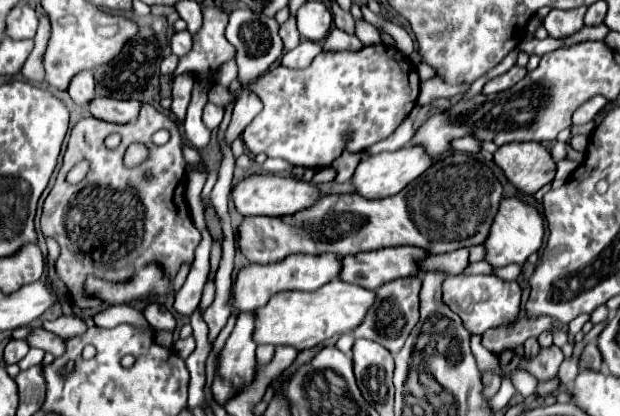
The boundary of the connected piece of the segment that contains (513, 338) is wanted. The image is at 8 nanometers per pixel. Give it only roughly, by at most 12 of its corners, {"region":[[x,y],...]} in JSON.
{"region":[[529,315],[511,325],[489,329],[481,345],[493,355],[515,351],[527,337],[550,330],[553,343],[563,347],[568,334],[553,319]]}

